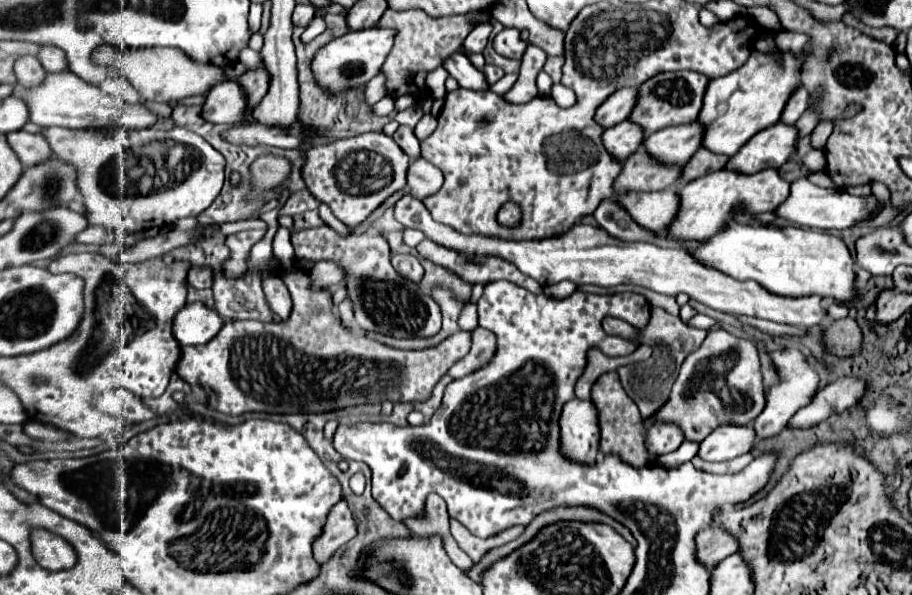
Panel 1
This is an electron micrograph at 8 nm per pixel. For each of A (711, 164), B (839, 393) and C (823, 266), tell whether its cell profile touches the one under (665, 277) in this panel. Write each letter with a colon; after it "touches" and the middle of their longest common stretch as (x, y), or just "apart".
A: apart
B: apart
C: touches (755, 281)

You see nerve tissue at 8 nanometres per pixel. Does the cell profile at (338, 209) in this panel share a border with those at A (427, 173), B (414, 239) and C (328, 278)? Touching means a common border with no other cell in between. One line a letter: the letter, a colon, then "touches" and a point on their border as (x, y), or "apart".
A: touches (406, 175)
B: apart
C: apart

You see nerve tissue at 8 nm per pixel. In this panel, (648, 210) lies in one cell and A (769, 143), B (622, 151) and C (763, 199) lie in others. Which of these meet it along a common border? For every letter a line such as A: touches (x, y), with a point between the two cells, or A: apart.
A: apart
B: apart
C: touches (676, 212)

